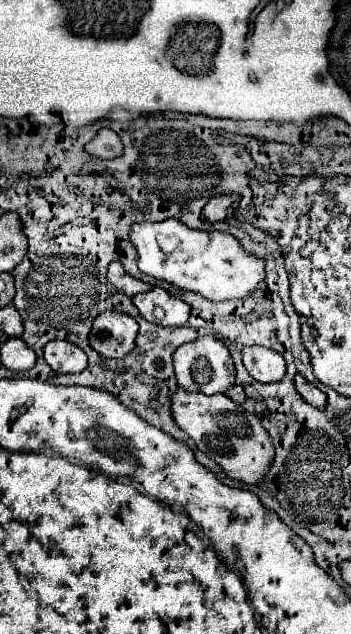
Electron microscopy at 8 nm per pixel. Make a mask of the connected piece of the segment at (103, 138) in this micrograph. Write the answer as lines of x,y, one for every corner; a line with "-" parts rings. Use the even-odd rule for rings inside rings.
100,129
100,133
84,147
84,151
98,159
114,159
122,153
122,141
112,129

